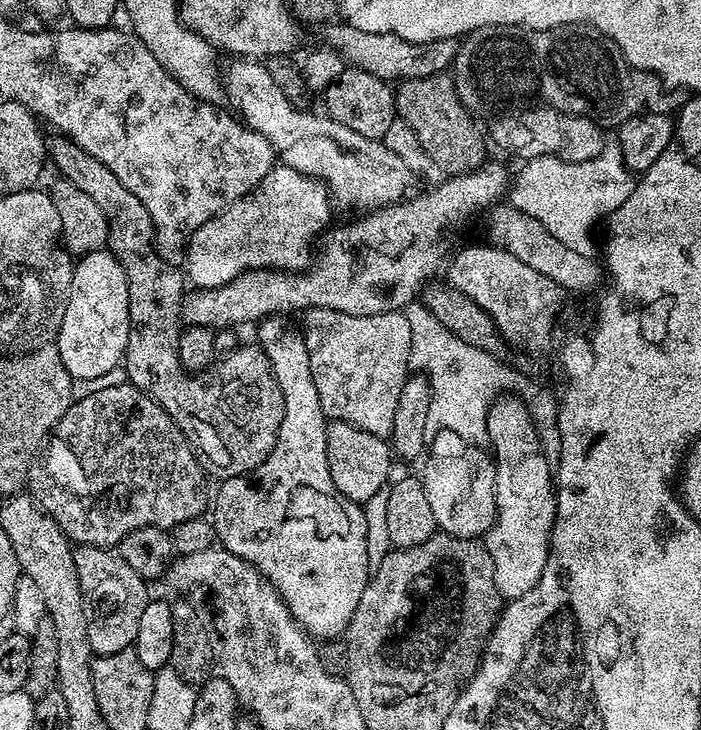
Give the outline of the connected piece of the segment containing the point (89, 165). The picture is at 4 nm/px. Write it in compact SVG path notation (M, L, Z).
M56 138L50 144L50 160L56 163L56 168L60 171L59 175L65 180L69 180L82 194L90 194L98 206L102 206L102 214L106 214L108 219L108 248L118 258L120 265L126 270L126 282L130 290L130 338L124 351L122 366L128 372L131 384L140 388L143 392L148 388L148 352L180 352L180 334L182 328L181 305L185 301L186 276L177 265L166 262L159 254L158 241L156 239L156 223L150 218L150 210L122 186L118 180L118 174L110 170L99 156L86 154L67 138Z

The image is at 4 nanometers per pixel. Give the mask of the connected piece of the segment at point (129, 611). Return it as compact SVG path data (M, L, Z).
M92 544L79 545L73 551L74 566L82 590L82 602L86 614L86 634L96 656L118 654L132 648L138 638L138 625L142 610L146 610L150 593L149 585L122 557L111 548L96 548Z

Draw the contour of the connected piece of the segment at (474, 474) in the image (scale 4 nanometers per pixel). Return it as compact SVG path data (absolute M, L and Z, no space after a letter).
M443 428L431 437L426 448L426 459L422 479L426 498L434 509L436 527L443 535L474 540L483 537L496 520L496 465L493 457L479 444L471 444L462 434Z

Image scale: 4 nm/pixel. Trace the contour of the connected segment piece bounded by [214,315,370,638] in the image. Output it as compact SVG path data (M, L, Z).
M279 315L261 320L259 347L263 348L284 399L282 426L274 442L274 450L252 472L223 481L220 493L215 493L214 527L219 543L229 557L237 556L254 565L276 588L288 609L305 632L313 638L336 638L344 634L362 590L370 579L367 566L367 520L365 509L357 501L336 491L326 462L326 434L329 421L322 410L318 390L310 370L310 354L303 335L296 332Z

